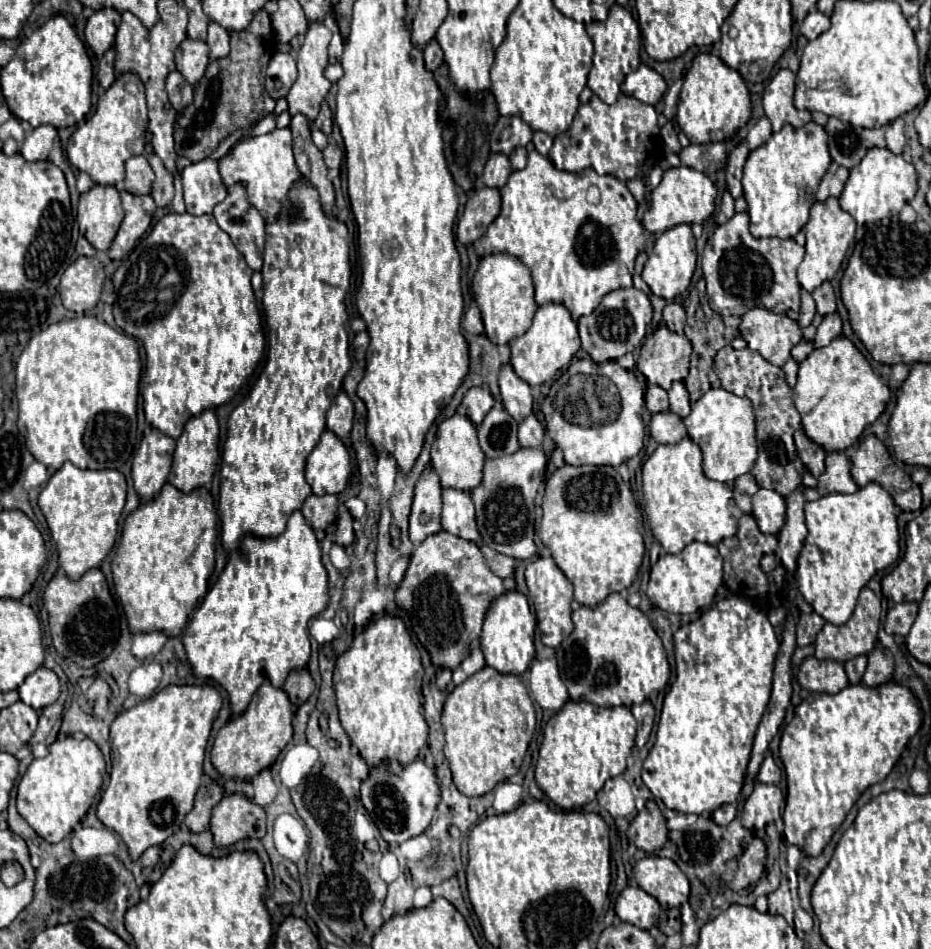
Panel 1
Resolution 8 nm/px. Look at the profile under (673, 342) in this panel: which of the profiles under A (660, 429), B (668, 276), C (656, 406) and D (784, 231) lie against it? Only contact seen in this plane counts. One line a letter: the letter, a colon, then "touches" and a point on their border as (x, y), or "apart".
A: apart
B: apart
C: touches (659, 386)
D: apart

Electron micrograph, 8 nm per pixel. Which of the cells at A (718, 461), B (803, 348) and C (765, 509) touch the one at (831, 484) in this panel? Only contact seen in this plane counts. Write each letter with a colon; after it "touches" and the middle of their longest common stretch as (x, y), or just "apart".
A: apart
B: apart
C: apart

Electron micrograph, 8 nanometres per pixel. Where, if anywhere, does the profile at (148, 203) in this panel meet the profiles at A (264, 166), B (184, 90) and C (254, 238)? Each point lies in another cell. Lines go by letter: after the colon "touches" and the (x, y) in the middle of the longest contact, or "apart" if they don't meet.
A: apart
B: apart
C: apart

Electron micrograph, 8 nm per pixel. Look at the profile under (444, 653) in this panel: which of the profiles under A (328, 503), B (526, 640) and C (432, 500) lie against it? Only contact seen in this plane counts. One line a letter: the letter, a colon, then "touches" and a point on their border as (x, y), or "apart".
A: apart
B: touches (485, 612)
C: touches (427, 536)

